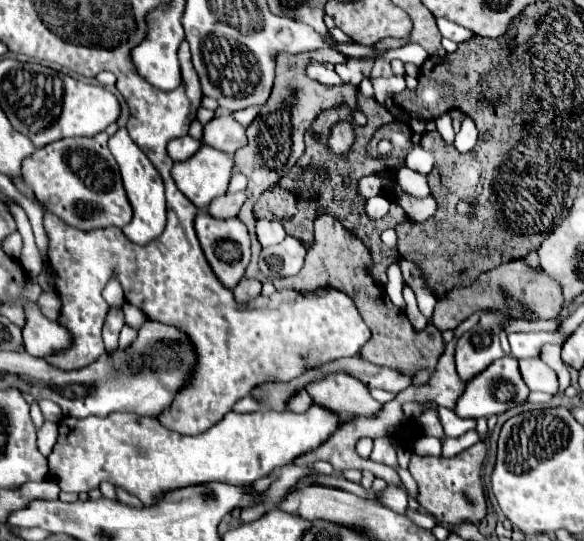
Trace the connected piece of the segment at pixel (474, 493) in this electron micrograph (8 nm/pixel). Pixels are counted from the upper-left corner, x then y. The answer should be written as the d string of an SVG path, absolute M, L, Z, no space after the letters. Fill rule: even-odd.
M476 443L450 459L412 453L410 473L416 479L420 489L418 503L428 513L432 513L436 521L442 525L460 525L460 523L478 525L486 517L486 495L484 495L482 477L480 477L484 457L486 457L484 443Z

